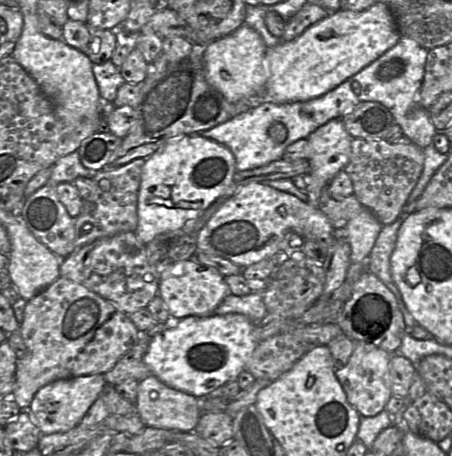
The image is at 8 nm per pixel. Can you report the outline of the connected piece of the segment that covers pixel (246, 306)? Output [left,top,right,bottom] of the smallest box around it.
[215,291,267,322]

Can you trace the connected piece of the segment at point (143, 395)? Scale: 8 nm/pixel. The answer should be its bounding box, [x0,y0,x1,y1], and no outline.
[136,374,201,432]

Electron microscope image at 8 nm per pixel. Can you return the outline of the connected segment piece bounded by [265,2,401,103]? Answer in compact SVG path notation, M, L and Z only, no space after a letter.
M376 3L363 11L341 8L330 12L324 19L308 27L295 39L266 49L268 78L265 89L270 97L270 102L292 103L317 98L378 59L393 48L400 38L394 14L387 3Z

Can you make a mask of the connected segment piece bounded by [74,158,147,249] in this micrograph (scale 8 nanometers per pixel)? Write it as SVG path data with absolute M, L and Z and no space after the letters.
M137 158L117 167L104 168L93 176L92 192L83 199L81 212L75 218L74 247L80 248L98 239L121 232L135 232L138 225L137 204L142 167L147 158Z

